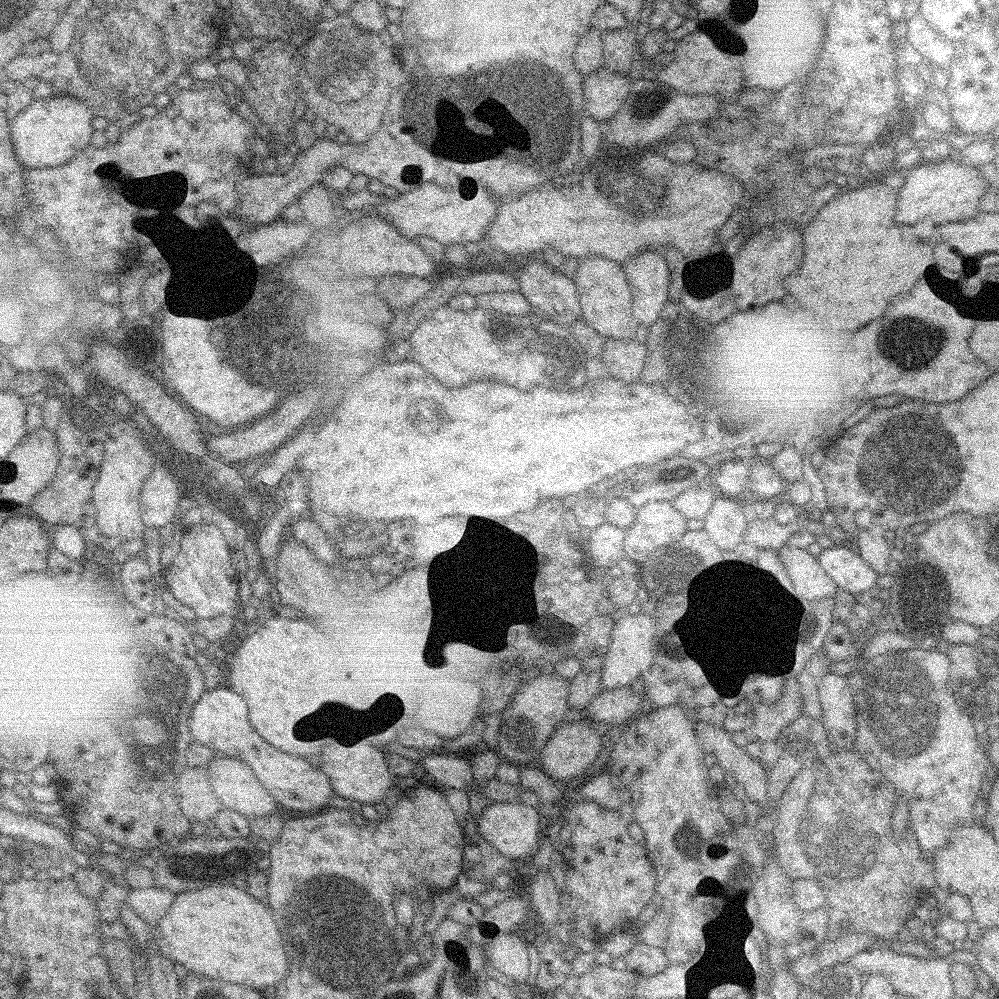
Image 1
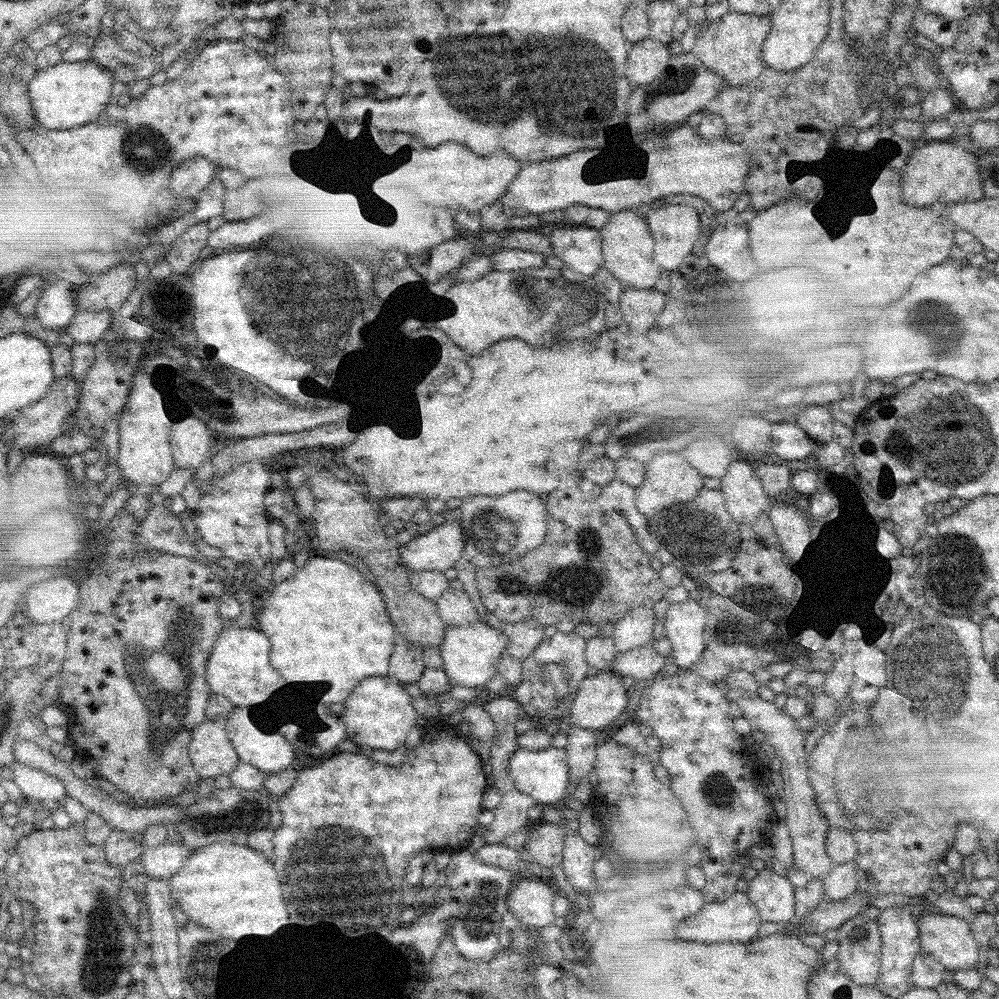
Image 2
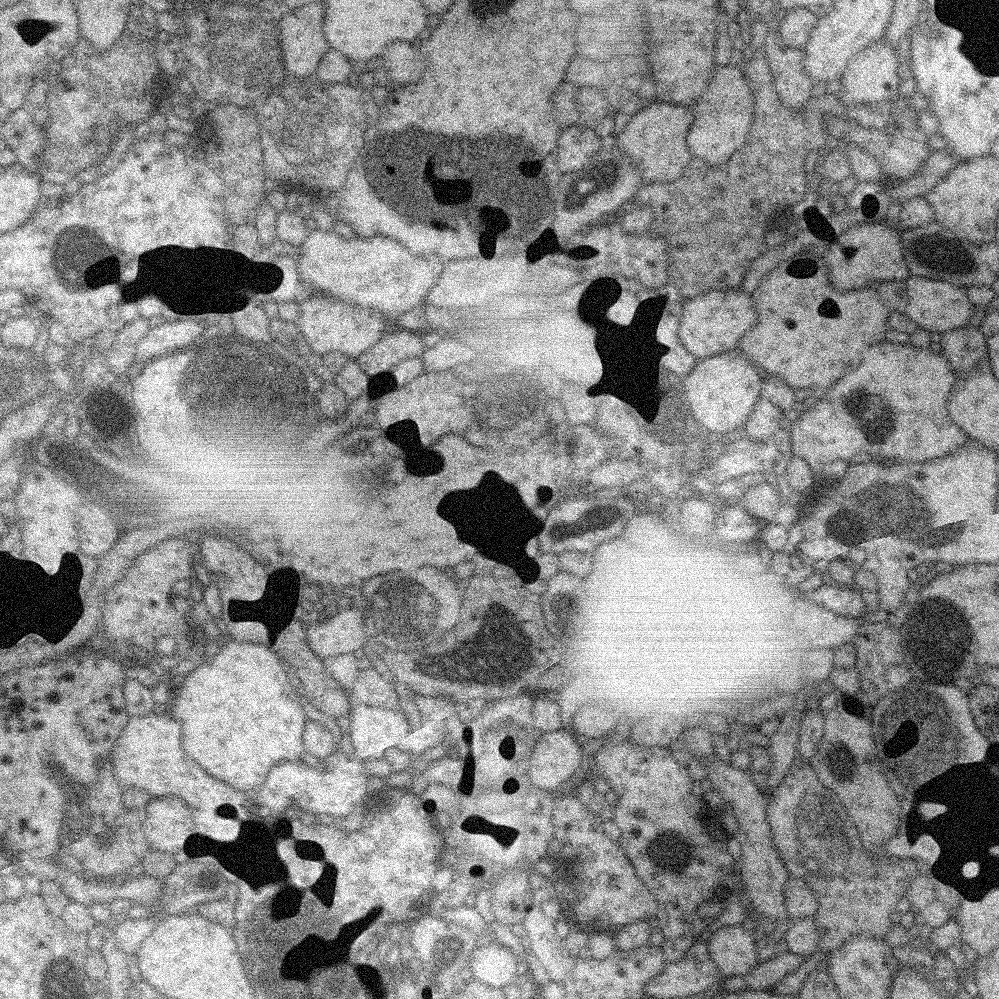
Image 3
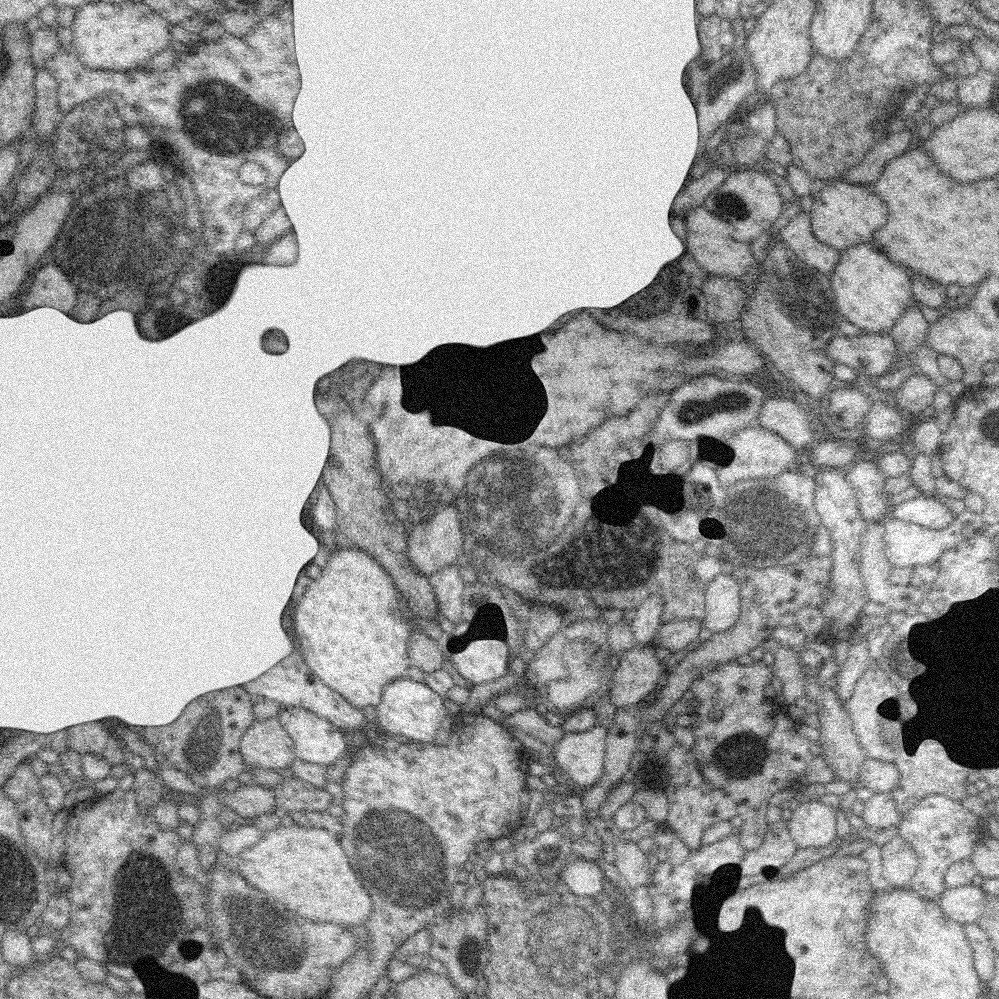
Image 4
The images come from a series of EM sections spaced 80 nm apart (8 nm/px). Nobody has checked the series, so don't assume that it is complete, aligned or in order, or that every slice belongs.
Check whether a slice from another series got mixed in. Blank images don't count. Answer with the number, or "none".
none

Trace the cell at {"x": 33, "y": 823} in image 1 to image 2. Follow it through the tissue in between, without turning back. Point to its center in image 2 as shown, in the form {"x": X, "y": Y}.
{"x": 35, "y": 785}

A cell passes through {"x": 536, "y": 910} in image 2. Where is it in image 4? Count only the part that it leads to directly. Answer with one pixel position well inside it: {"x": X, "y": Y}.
{"x": 584, "y": 878}

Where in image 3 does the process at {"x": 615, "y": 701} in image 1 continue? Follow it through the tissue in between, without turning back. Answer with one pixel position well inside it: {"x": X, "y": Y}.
{"x": 597, "y": 723}

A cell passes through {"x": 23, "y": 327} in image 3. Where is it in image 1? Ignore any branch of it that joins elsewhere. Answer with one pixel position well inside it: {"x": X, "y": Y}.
{"x": 47, "y": 287}

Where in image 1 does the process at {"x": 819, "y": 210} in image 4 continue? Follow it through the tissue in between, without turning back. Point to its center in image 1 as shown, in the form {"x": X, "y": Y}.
{"x": 758, "y": 271}

